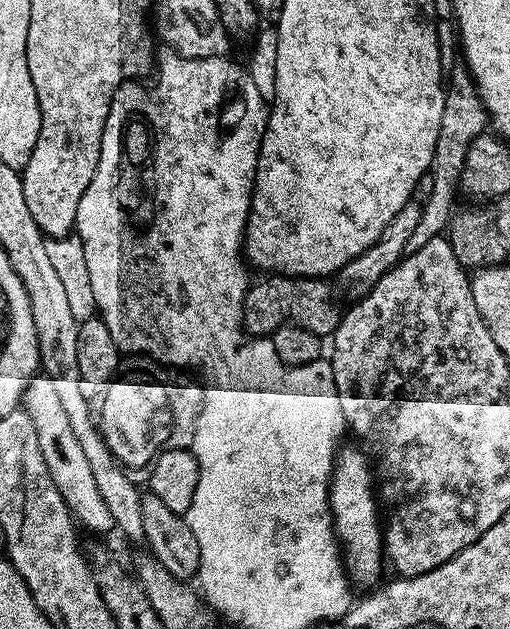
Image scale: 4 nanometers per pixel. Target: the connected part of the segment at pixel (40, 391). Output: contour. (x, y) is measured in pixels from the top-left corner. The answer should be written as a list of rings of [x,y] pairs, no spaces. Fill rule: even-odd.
[[[36,375],[28,383],[22,396],[21,412],[32,419],[32,427],[36,427],[36,440],[40,442],[40,455],[44,455],[44,463],[48,463],[48,475],[52,475],[52,483],[56,483],[56,491],[70,508],[70,516],[83,530],[91,529],[94,533],[106,533],[115,528],[112,511],[108,511],[108,503],[104,503],[96,478],[92,475],[88,458],[76,440],[72,426],[60,404],[60,398],[53,387],[52,379],[45,375]]]

